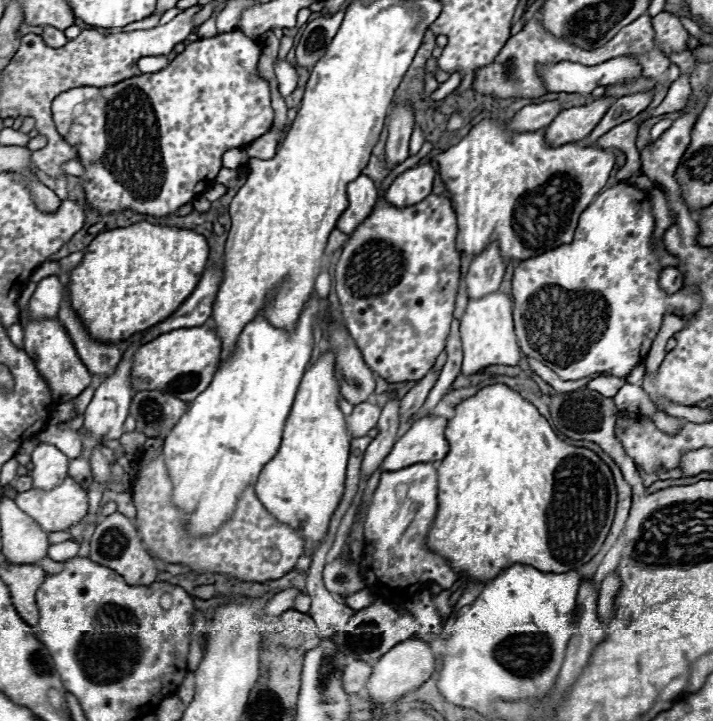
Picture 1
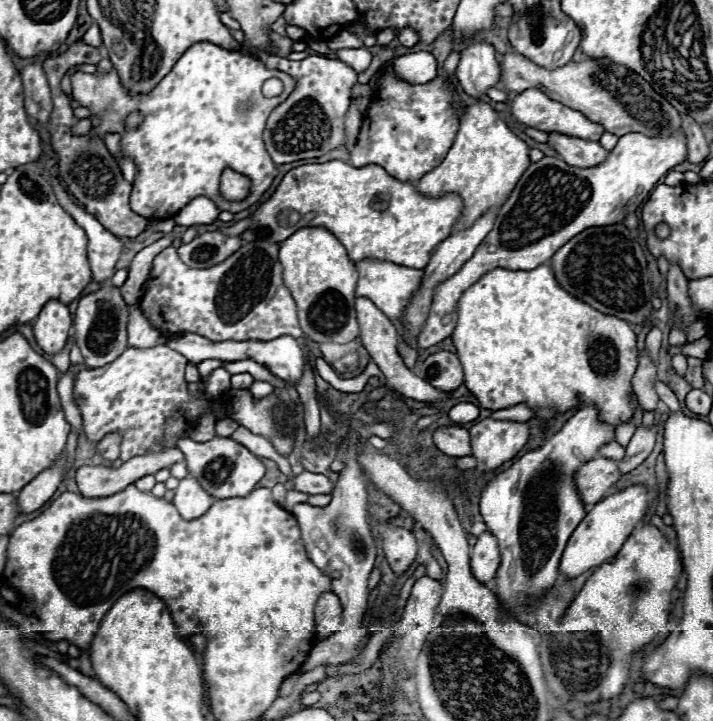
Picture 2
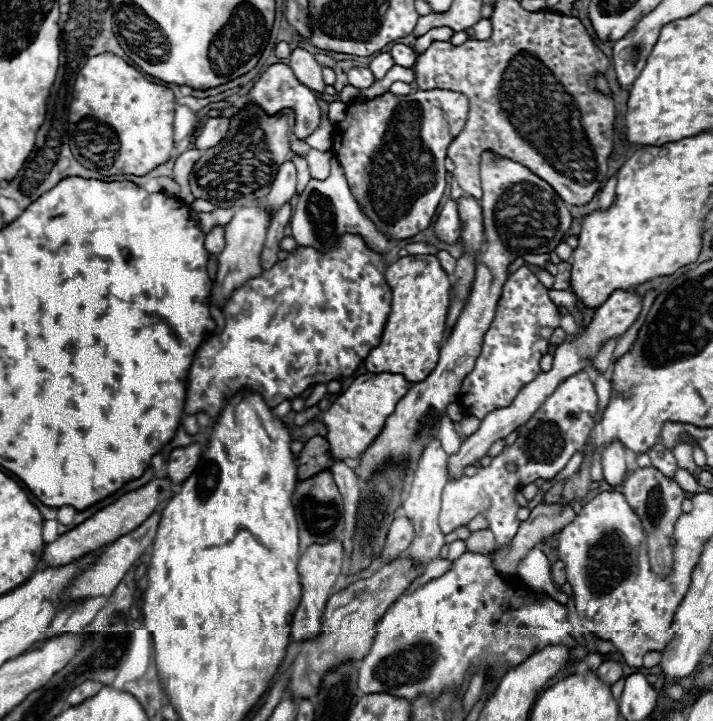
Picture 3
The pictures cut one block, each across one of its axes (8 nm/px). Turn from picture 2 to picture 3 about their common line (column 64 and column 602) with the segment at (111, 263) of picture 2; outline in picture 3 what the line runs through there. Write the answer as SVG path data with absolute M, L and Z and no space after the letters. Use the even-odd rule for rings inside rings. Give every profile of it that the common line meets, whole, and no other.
M608 180L604 186L602 186L602 192L598 194L599 206L602 210L606 210L614 200L614 188L616 188L616 182Z

